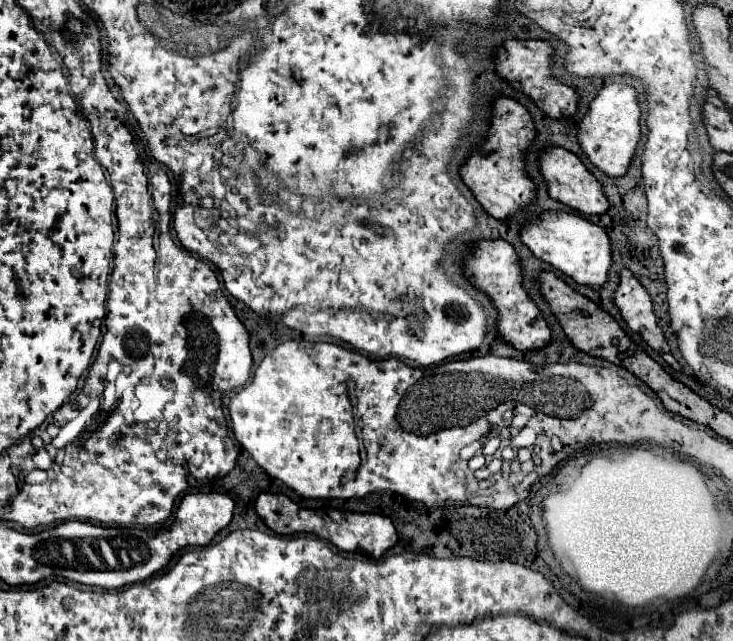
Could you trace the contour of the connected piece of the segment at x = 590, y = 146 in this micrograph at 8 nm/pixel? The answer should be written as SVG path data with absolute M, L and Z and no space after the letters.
M609 83L605 85L597 97L591 101L587 115L581 121L579 143L587 153L591 163L595 163L603 173L611 177L625 175L629 163L635 155L637 143L641 139L641 111L639 111L639 95L633 85L627 83Z

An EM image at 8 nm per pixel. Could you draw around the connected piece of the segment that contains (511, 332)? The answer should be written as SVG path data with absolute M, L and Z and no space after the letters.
M481 241L475 249L475 253L467 259L467 275L471 283L485 291L493 303L499 309L499 333L505 337L507 343L511 343L519 351L531 351L541 349L551 343L553 331L549 323L545 321L543 311L537 307L537 303L529 297L529 291L525 289L523 281L523 269L519 263L519 255L515 247L507 241Z

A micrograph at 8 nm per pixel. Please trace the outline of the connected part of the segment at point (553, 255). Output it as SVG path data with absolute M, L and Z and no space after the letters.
M563 211L543 213L535 223L521 229L521 241L533 251L535 257L553 265L557 271L565 273L579 285L599 289L609 281L609 269L613 263L611 241L599 225L579 215Z

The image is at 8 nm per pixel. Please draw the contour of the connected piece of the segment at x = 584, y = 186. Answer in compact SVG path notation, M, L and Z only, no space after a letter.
M551 147L543 153L539 167L547 179L549 195L553 199L561 201L563 205L569 205L571 209L579 211L581 215L603 215L609 211L609 201L603 191L603 185L597 181L597 177L583 165L583 161L575 153L563 147Z

